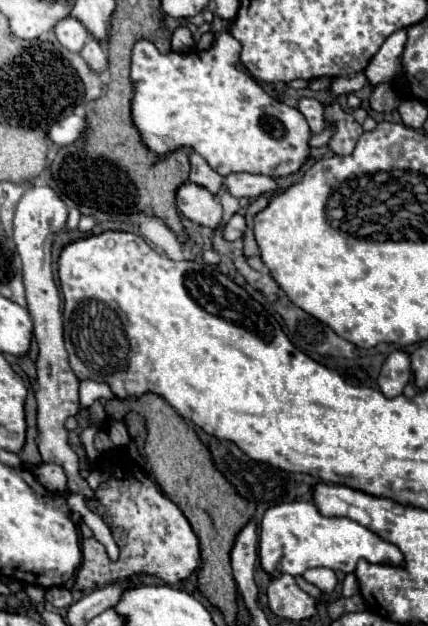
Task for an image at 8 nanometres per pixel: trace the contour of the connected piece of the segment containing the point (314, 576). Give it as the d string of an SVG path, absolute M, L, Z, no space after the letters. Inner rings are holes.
M306 569L302 577L324 593L332 593L336 587L336 575L332 569Z

